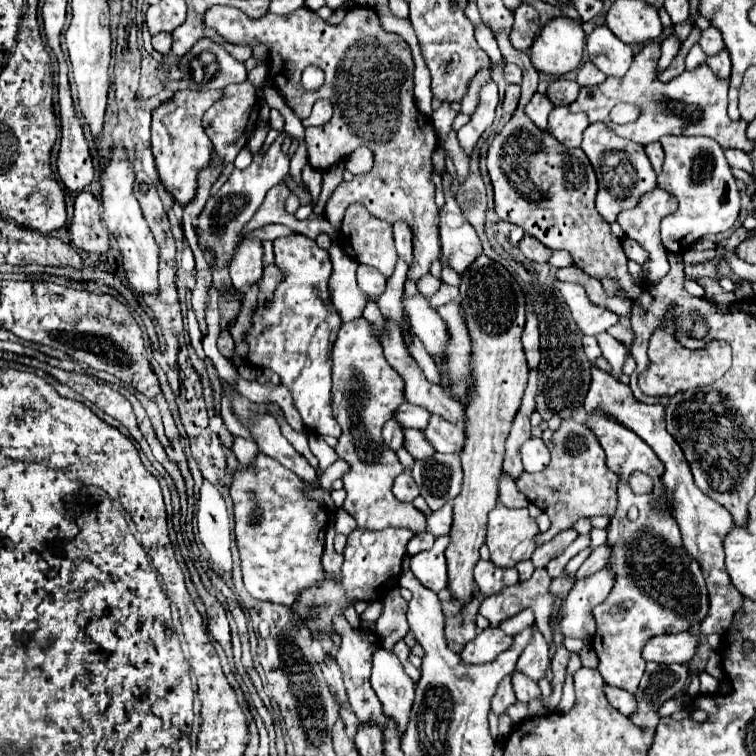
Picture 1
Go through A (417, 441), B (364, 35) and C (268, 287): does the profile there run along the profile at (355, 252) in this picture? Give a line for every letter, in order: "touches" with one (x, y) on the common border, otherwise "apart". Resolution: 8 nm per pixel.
A: apart
B: touches (367, 211)
C: apart

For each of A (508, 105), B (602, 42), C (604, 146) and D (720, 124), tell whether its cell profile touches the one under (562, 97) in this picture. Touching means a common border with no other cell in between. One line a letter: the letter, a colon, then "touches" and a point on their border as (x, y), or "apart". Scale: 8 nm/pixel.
A: apart
B: apart
C: apart
D: touches (576, 97)

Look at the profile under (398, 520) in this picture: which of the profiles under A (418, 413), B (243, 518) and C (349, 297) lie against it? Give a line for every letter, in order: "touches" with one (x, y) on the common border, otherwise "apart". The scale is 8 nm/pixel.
A: touches (396, 409)
B: touches (336, 453)
C: touches (352, 319)

